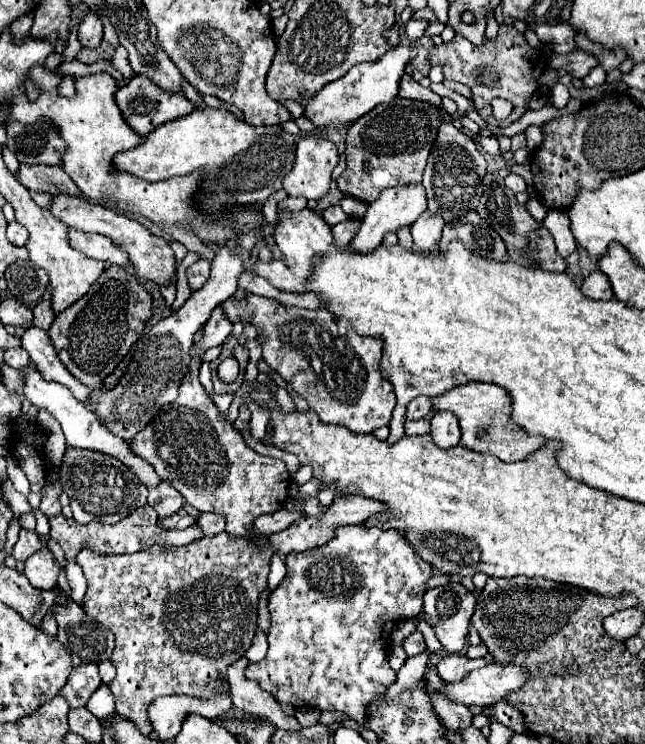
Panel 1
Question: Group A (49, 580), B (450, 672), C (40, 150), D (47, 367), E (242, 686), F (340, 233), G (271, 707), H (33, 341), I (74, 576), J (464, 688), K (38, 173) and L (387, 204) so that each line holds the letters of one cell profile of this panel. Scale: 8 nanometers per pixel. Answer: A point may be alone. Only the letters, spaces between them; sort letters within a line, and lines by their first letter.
A
B
C
D H
E G
F
I
J
K
L

